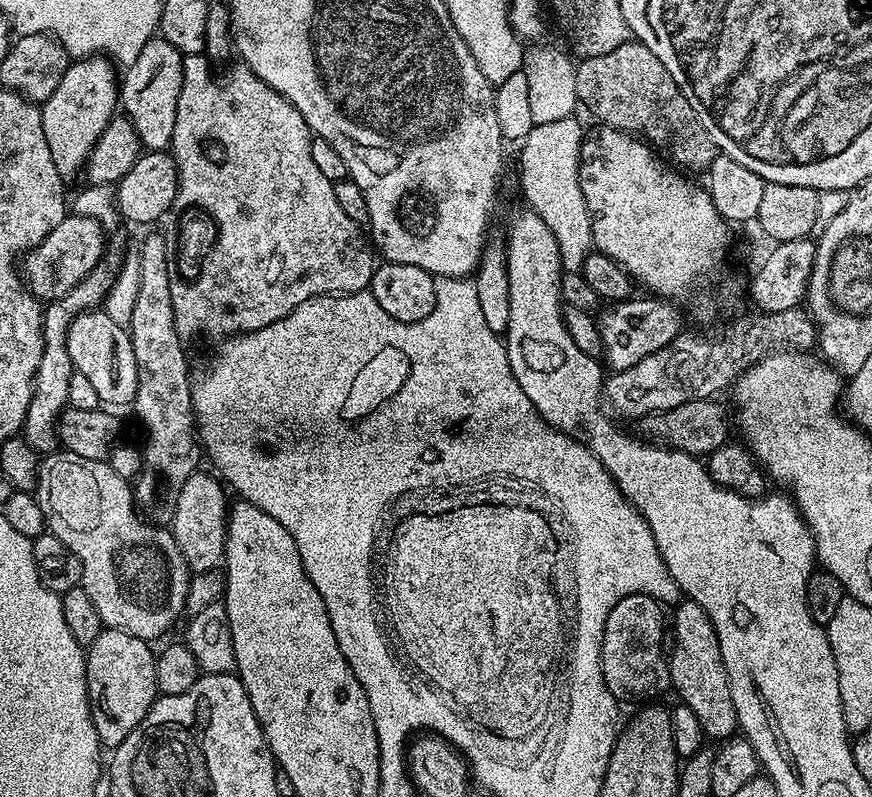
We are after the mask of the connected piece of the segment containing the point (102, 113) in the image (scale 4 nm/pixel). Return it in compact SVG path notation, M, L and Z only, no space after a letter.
M106 55L85 56L83 59L73 59L62 74L62 82L50 94L50 98L43 101L40 113L42 114L42 134L46 134L46 143L50 146L50 154L54 157L54 166L58 174L65 178L76 176L85 169L90 150L94 150L94 142L106 130L112 117L118 112L118 72L115 72L113 61Z

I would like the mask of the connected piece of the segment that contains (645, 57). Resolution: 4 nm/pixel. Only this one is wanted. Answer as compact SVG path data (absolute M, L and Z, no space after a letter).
M639 42L623 44L610 54L598 54L598 58L581 59L576 64L576 98L601 120L603 127L616 128L647 142L677 169L703 173L718 154L706 126L694 114L694 106L686 102L678 82L670 78L670 70Z

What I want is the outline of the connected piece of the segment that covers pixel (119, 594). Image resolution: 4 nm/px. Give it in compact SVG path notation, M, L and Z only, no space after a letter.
M67 450L49 452L40 461L38 486L34 495L36 501L42 506L42 514L44 515L47 531L52 532L58 538L62 538L62 542L66 542L66 546L70 546L70 550L74 550L74 554L78 554L78 558L82 562L82 587L86 590L86 594L90 594L90 602L94 602L94 607L98 609L98 614L102 618L105 628L122 630L126 634L134 634L134 638L156 642L159 636L166 635L175 626L176 619L179 616L183 617L185 615L184 607L188 597L190 569L182 550L178 546L178 542L172 537L172 533L167 527L161 526L156 522L149 522L141 515L138 511L133 485L129 481L118 478L118 474L114 474L114 470L110 470L110 466L104 460L78 458L78 454Z

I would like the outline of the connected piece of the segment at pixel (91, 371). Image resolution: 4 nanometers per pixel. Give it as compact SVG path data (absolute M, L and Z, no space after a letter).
M104 310L84 312L74 318L66 346L70 350L73 369L90 381L100 401L108 406L131 405L138 390L138 366L134 362L134 346L127 327L115 323Z

